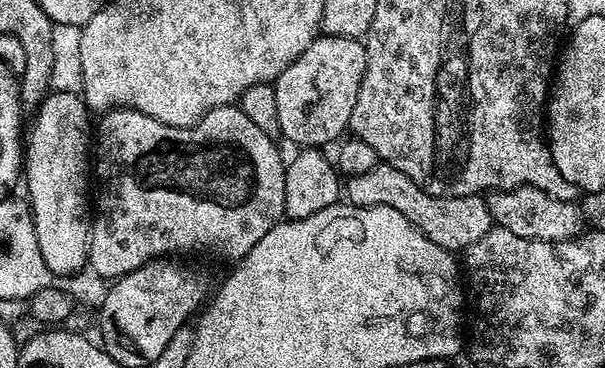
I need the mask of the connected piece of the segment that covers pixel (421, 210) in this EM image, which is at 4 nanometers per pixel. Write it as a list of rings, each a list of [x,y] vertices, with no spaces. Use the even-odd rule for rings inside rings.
[[[382,161],[376,163],[373,169],[352,175],[346,180],[345,199],[355,207],[385,205],[389,209],[397,209],[397,213],[403,214],[426,239],[452,253],[466,252],[473,241],[481,241],[481,237],[485,237],[485,233],[489,233],[493,226],[486,198],[482,194],[443,199],[439,195],[425,193],[425,189],[405,177],[401,169],[393,169]]]

